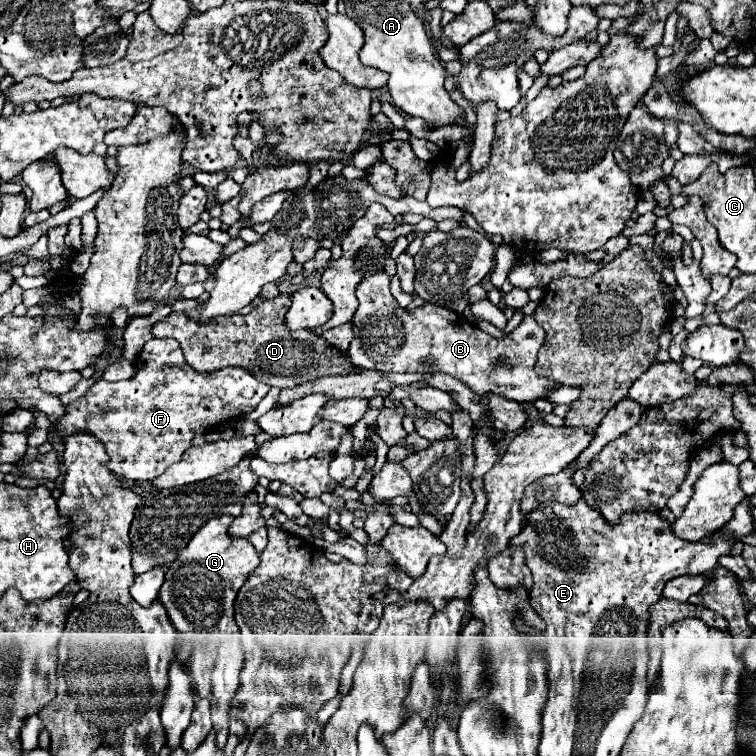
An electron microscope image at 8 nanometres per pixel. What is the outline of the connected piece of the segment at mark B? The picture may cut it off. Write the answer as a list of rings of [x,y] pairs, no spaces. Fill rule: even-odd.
[[[385,270],[365,276],[355,294],[359,308],[351,320],[353,340],[347,356],[359,370],[445,372],[477,394],[493,392],[517,402],[535,402],[561,386],[535,372],[537,352],[545,342],[545,332],[533,316],[525,316],[511,334],[495,340],[463,314],[447,308],[435,308],[423,302],[413,312],[407,312],[389,292],[389,274]],[[425,358],[433,358],[433,362],[425,362]]]

